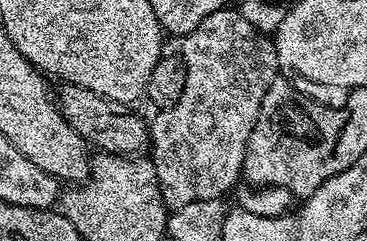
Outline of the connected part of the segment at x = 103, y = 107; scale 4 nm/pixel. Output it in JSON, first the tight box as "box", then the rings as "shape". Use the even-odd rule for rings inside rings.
{"box":[54,82,148,154],"shape":[[[61,82],[60,89],[54,93],[54,102],[62,113],[63,117],[67,119],[71,128],[78,132],[86,143],[90,144],[93,148],[104,152],[105,154],[135,154],[143,146],[144,148],[148,143],[148,127],[143,121],[132,111],[127,104],[116,102],[110,98],[104,98],[93,90],[86,89],[85,86],[74,85],[73,83]]]}

